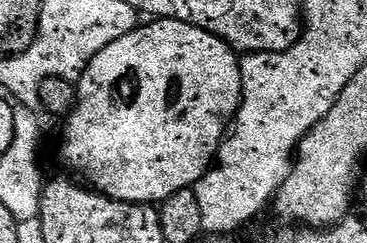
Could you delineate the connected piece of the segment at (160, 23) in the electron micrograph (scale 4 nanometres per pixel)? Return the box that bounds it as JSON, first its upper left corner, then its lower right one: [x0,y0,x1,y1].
[61,17,243,206]

